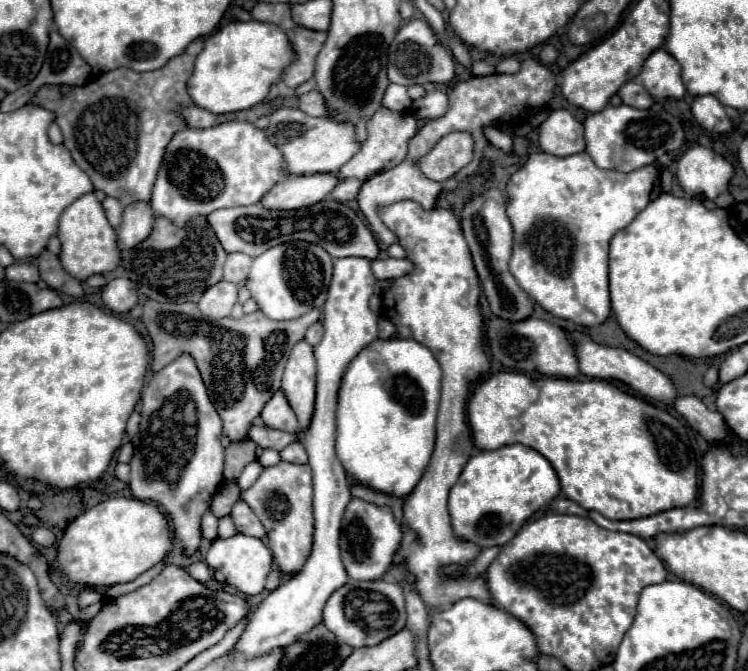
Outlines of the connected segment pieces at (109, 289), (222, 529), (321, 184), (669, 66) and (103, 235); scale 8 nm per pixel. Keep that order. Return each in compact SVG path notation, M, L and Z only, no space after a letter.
M113 279L103 287L101 299L103 305L115 315L129 313L137 305L137 289L127 279Z
M229 515L223 517L223 519L219 519L219 537L221 537L221 539L233 537L235 533L237 533L237 531L235 531L235 525L233 525L233 521L231 521Z
M319 173L315 177L287 177L267 191L259 205L271 211L303 209L319 203L337 185L335 173Z
M657 49L649 55L635 81L639 81L651 97L683 99L685 95L679 63L665 49Z
M87 193L79 197L75 203L71 203L61 219L59 219L59 231L57 237L61 241L61 253L59 261L63 269L75 277L77 281L87 281L89 277L97 273L107 273L115 269L119 263L119 253L117 253L117 243L115 243L115 229L109 225L101 203L95 199L93 193Z

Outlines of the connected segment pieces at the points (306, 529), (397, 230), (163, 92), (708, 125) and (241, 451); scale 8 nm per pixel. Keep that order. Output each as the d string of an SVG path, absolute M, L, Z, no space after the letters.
M279 461L273 467L265 467L259 479L245 491L241 499L253 509L267 531L267 543L273 551L273 559L281 575L295 575L311 555L313 547L313 485L311 467Z
M397 201L379 207L379 217L399 237L399 243L407 249L407 259L415 263L415 269L409 275L393 279L391 289L383 293L383 315L395 323L399 337L411 337L431 349L443 371L437 445L423 479L403 505L407 529L403 529L405 535L397 555L403 555L407 569L415 573L419 593L423 593L423 601L427 601L427 605L437 607L465 597L489 603L489 591L483 577L479 577L479 581L443 581L443 577L439 577L439 565L449 565L451 561L471 561L471 557L479 551L475 545L467 545L467 541L455 541L447 513L447 495L451 485L455 485L473 449L473 439L465 421L469 385L489 369L489 359L483 353L481 343L483 319L477 309L477 273L453 211L425 211L413 201Z
M203 39L193 41L181 55L173 57L165 67L149 71L149 73L137 73L133 69L127 67L119 67L113 71L103 73L99 79L75 87L67 97L63 97L59 93L57 85L45 85L37 91L33 103L41 105L49 111L53 111L57 115L57 125L63 131L63 145L71 151L73 161L89 175L91 183L95 189L101 189L105 195L117 199L123 207L143 201L147 203L151 199L151 189L165 153L165 145L171 141L173 133L177 133L179 129L185 127L185 123L177 117L175 109L179 105L193 105L191 97L187 95L185 89L185 81L191 75L195 57L199 53L199 49L203 49Z
M711 95L695 97L691 103L691 113L697 119L697 123L711 133L727 133L731 129L731 121L725 115L723 105Z
M253 441L231 443L225 449L225 471L223 471L225 481L235 481L241 475L243 467L255 461L255 449L257 445Z

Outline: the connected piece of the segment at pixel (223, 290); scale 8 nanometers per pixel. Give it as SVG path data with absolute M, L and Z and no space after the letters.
M219 281L219 285L213 285L203 293L199 301L199 311L207 319L223 319L231 315L231 307L237 303L237 285Z

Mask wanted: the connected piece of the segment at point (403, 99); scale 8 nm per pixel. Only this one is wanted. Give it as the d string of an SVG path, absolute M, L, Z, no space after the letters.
M389 85L383 97L383 107L391 109L391 111L407 111L411 109L411 99L407 95L407 87L403 85Z

